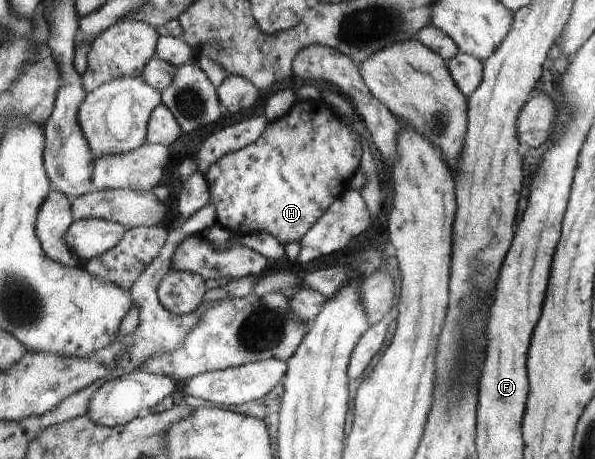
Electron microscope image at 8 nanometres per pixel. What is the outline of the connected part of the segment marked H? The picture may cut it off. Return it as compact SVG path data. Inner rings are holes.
M299 100L291 107L291 110L276 123L270 123L268 129L264 131L264 135L260 137L258 143L237 151L236 153L230 153L223 157L216 165L212 166L209 174L206 176L210 187L211 197L210 202L214 203L217 209L219 217L219 224L230 231L231 234L240 234L243 236L249 236L255 232L268 232L278 239L281 244L298 242L301 243L302 238L320 221L320 218L330 209L334 199L338 199L346 189L348 189L348 183L350 179L354 177L354 173L360 170L360 161L362 161L362 143L358 132L346 125L339 114L331 110L322 100ZM286 121L290 121L294 125L294 129L286 129Z

